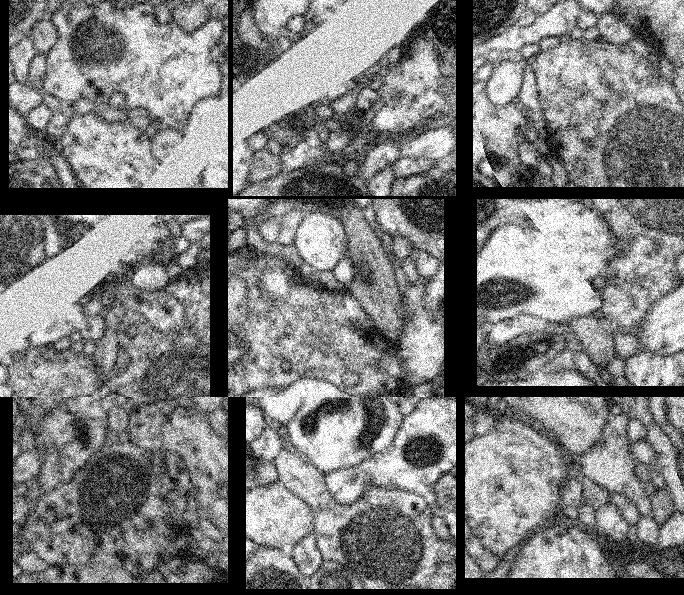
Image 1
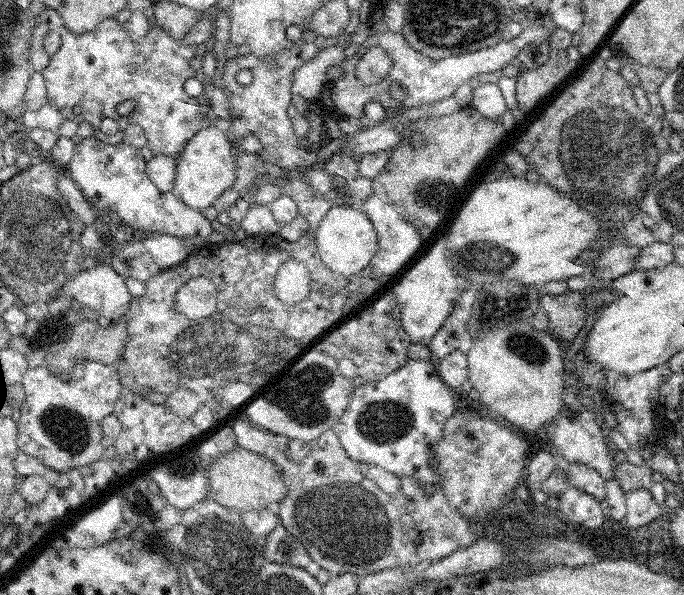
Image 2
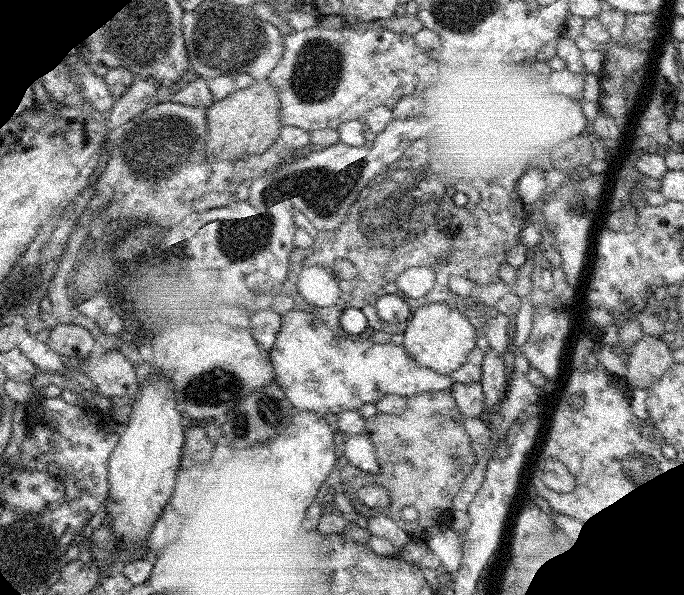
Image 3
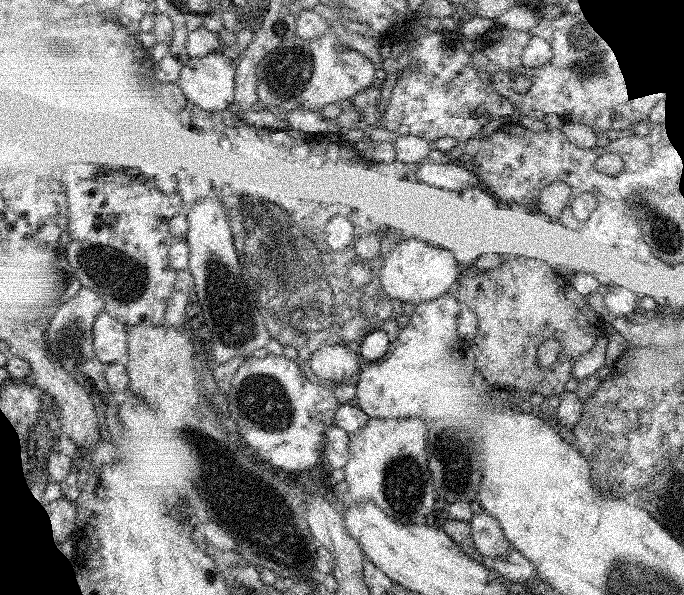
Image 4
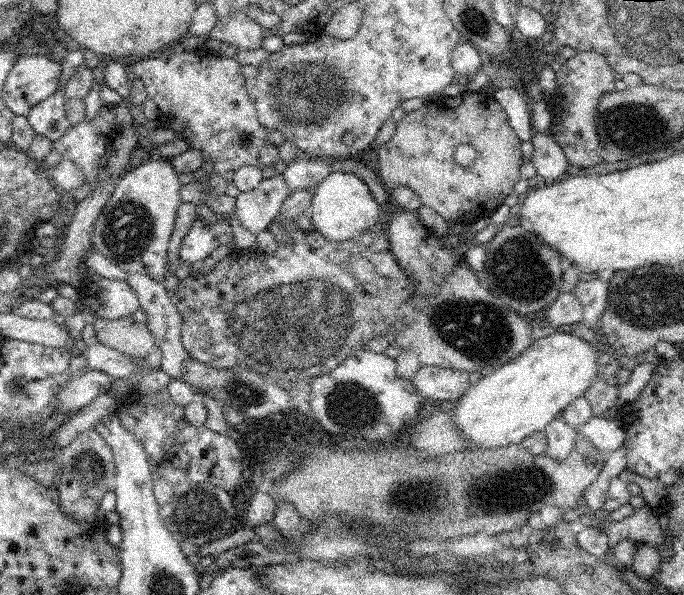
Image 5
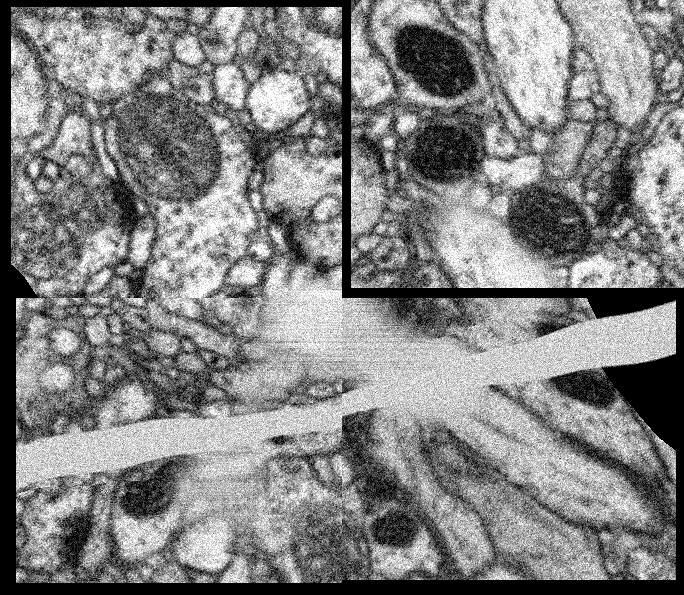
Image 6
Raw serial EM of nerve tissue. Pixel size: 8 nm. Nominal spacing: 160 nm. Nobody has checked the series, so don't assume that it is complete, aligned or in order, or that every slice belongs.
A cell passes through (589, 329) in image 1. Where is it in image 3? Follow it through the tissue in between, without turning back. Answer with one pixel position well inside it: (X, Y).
(196, 449)

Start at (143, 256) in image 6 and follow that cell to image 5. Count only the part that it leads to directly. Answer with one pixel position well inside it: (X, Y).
(346, 21)

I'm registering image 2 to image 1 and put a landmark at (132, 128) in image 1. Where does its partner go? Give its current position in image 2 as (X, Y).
(143, 149)

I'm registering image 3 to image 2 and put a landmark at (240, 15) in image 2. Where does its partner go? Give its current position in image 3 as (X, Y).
(609, 401)

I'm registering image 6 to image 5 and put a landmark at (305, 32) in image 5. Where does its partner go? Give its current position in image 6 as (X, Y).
(129, 189)

